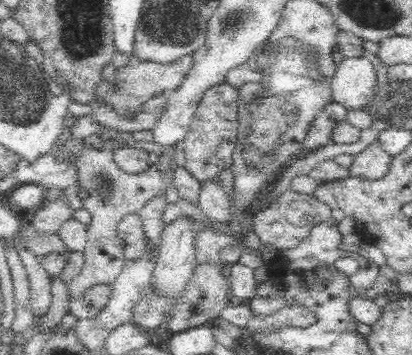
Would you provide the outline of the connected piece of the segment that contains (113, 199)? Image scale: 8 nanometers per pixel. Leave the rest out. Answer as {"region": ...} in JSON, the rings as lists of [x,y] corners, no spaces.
{"region":[[[71,137],[65,144],[62,143],[62,146],[58,147],[58,145],[56,145],[57,150],[54,152],[54,154],[58,153],[58,156],[68,156],[74,152],[78,154],[78,159],[76,159],[76,166],[78,166],[78,182],[82,184],[80,189],[86,190],[86,195],[88,195],[82,200],[82,203],[84,209],[86,209],[92,217],[92,221],[88,224],[87,242],[83,251],[84,268],[78,277],[72,279],[72,281],[67,284],[71,292],[71,300],[80,299],[85,290],[96,287],[96,285],[103,284],[111,287],[115,283],[118,275],[124,270],[126,262],[125,253],[123,252],[123,241],[119,238],[117,233],[118,223],[125,215],[136,214],[147,203],[150,203],[152,199],[165,197],[166,189],[172,185],[174,177],[174,172],[171,169],[158,170],[158,167],[151,167],[148,171],[140,173],[140,175],[128,175],[114,163],[113,153],[85,147],[83,143],[84,140]]]}

